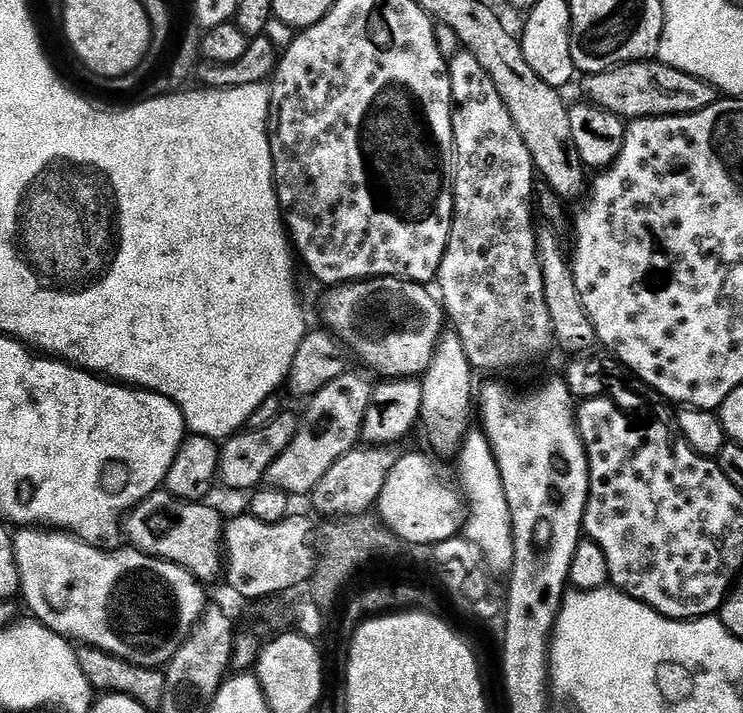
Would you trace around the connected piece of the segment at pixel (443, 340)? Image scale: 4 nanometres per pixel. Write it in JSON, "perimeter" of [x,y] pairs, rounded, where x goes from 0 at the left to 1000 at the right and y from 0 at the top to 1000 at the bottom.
{"perimeter":[[[599,463],[584,491],[580,513],[568,529],[568,569],[565,589],[576,593],[576,617],[581,621],[580,633],[612,635],[624,621],[631,604],[630,582],[638,578],[638,544],[635,550],[638,518],[622,491],[622,474],[611,463]]]}

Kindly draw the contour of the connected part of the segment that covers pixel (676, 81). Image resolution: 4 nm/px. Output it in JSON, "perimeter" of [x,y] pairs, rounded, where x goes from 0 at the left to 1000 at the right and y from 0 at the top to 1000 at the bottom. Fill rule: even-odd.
{"perimeter":[[[887,81],[855,84],[834,90],[816,101],[787,105],[786,129],[795,144],[821,154],[841,171],[868,168],[882,163],[927,163],[950,154],[966,139],[966,126],[956,115],[934,104],[923,104],[907,93],[894,90]]]}

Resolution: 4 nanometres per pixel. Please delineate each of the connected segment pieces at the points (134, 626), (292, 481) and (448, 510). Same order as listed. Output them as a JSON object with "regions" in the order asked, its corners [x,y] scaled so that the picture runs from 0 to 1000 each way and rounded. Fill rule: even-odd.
{"regions":[[[[32,738],[23,746],[27,748],[20,748],[16,774],[27,806],[27,830],[43,857],[39,860],[93,899],[153,917],[187,937],[215,940],[234,923],[275,860],[276,820],[234,788],[199,780],[176,766],[141,771],[128,763],[117,763],[106,750],[66,743],[59,738]]],[[[464,520],[463,526],[433,541],[433,547],[424,550],[413,562],[415,574],[409,583],[406,578],[396,617],[363,654],[358,673],[365,683],[388,691],[393,698],[413,697],[423,682],[433,676],[439,659],[444,659],[460,637],[480,627],[489,610],[493,574],[506,540],[497,523],[485,522]]],[[[565,634],[534,638],[530,659],[522,662],[509,703],[511,728],[536,757],[544,757],[552,766],[585,766],[618,753],[630,728],[627,701],[620,686],[596,673],[581,652],[583,641],[576,640]]]]}

